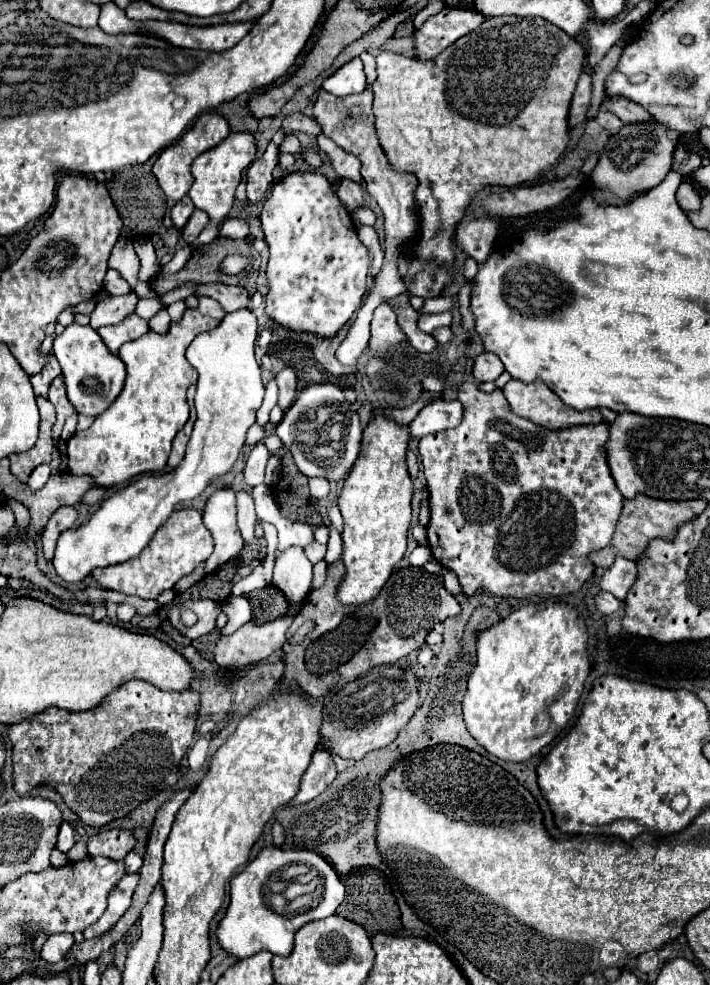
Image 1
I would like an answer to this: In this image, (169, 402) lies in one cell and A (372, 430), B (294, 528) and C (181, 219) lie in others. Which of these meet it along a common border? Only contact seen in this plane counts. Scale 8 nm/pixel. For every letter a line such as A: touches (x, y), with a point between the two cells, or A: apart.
A: apart
B: apart
C: apart

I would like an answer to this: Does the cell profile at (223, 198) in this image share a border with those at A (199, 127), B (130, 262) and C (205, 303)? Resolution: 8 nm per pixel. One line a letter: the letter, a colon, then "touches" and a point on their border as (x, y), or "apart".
A: touches (199, 155)
B: apart
C: apart

